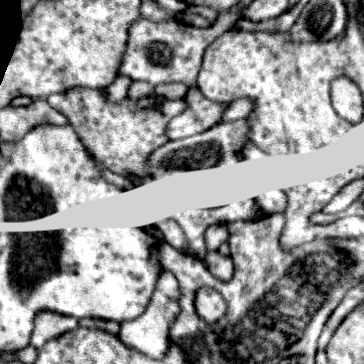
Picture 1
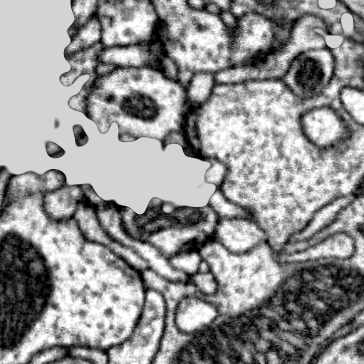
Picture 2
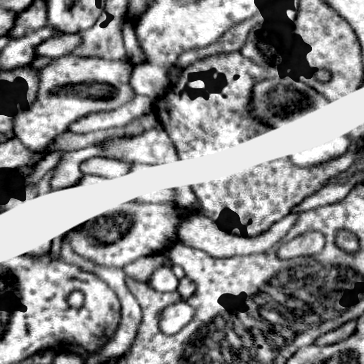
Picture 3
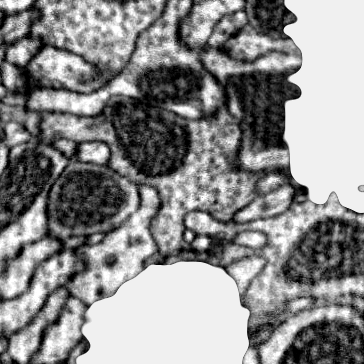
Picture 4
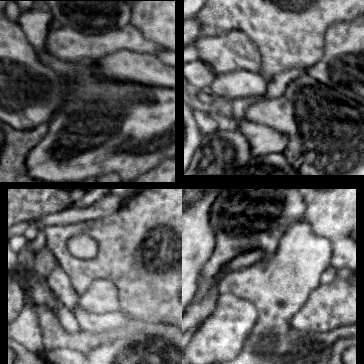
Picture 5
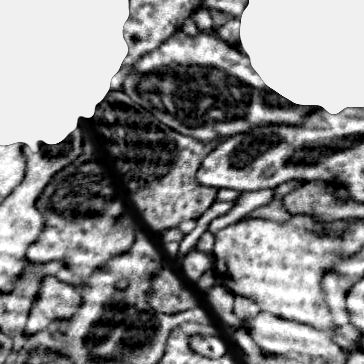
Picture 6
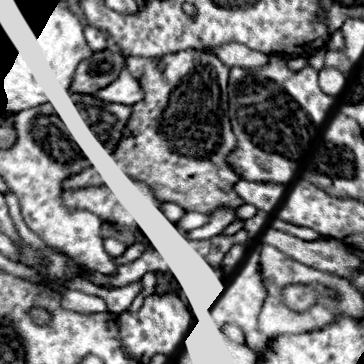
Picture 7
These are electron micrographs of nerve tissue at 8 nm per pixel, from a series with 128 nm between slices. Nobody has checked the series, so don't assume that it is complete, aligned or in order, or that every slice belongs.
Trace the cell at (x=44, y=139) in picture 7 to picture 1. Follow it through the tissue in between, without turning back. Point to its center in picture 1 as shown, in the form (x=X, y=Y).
(x=211, y=160)

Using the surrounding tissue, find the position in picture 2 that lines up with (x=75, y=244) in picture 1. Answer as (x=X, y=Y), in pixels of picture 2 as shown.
(x=60, y=278)

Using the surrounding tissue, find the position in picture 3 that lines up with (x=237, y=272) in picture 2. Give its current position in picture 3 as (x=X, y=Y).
(x=212, y=274)

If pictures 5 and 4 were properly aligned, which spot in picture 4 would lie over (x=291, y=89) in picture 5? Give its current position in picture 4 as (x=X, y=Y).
(x=107, y=96)

